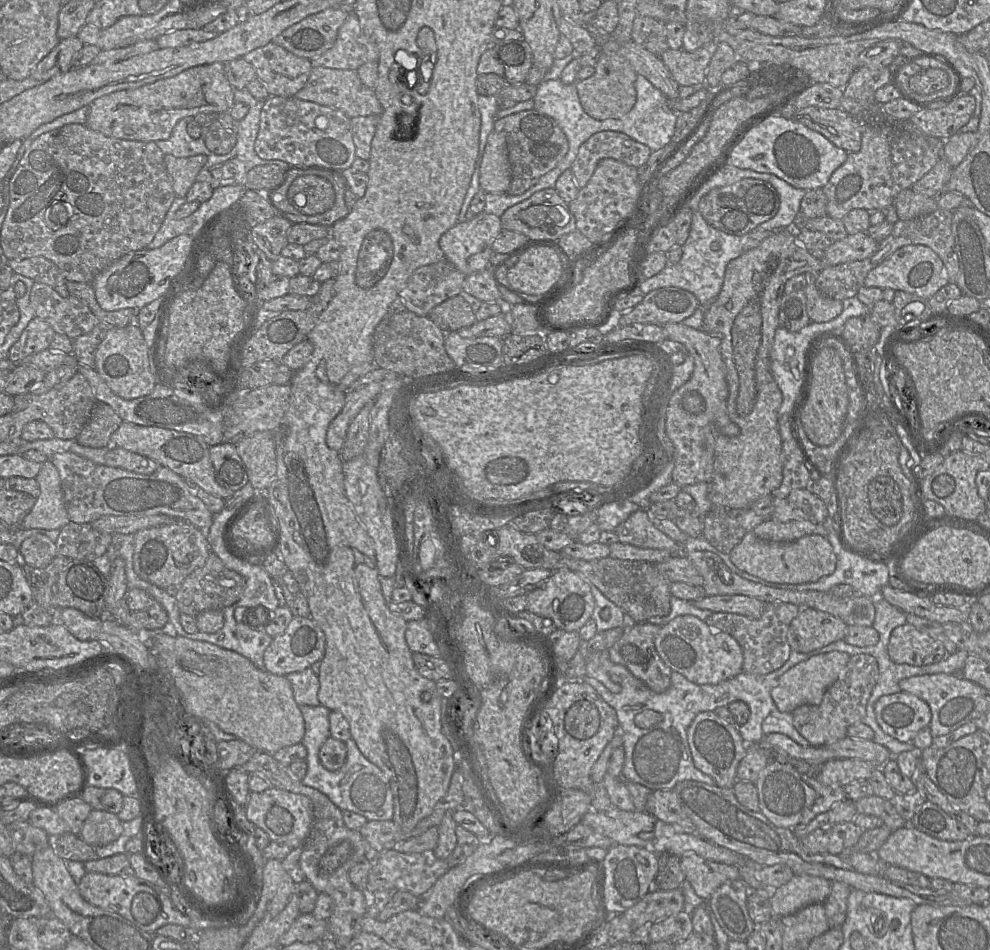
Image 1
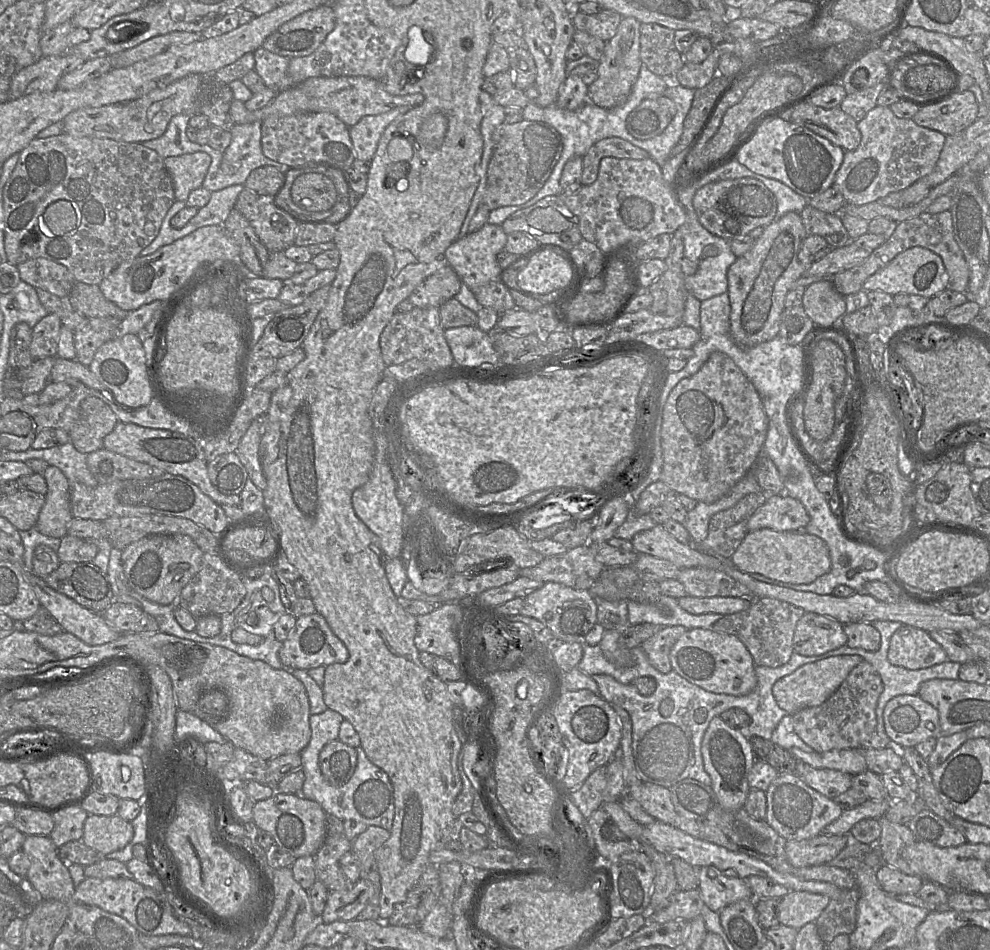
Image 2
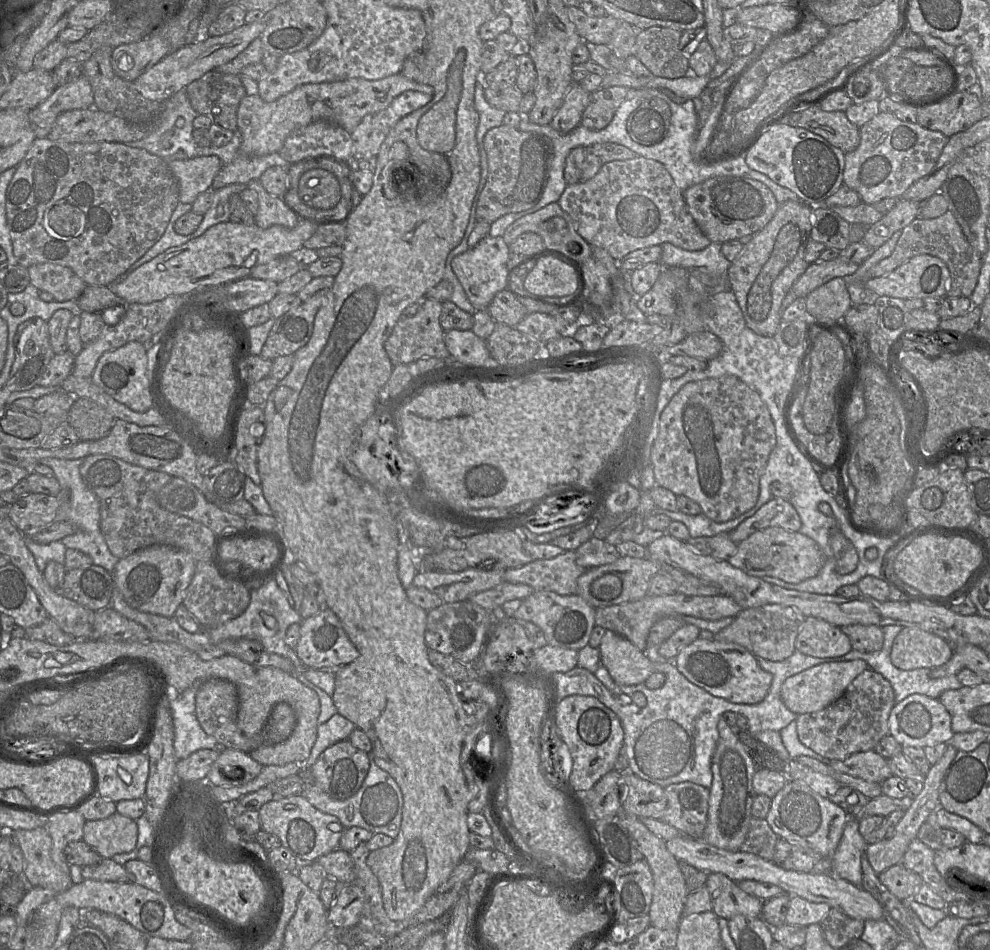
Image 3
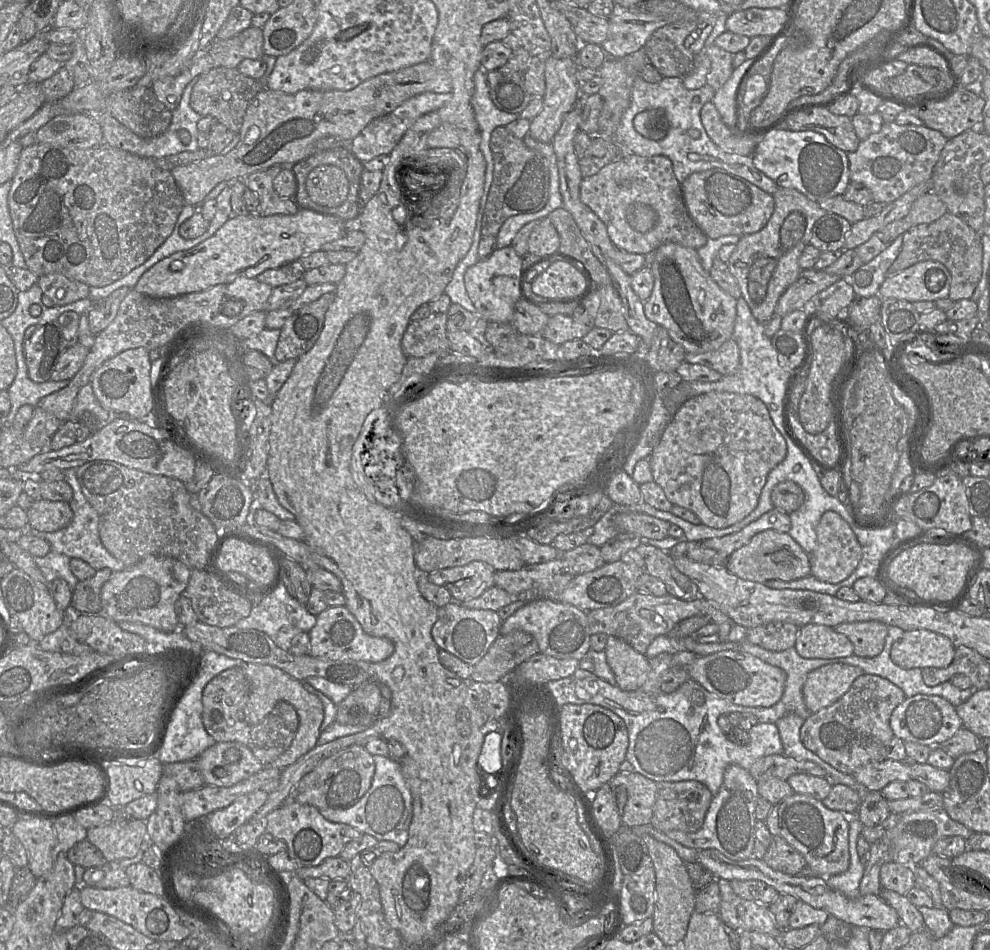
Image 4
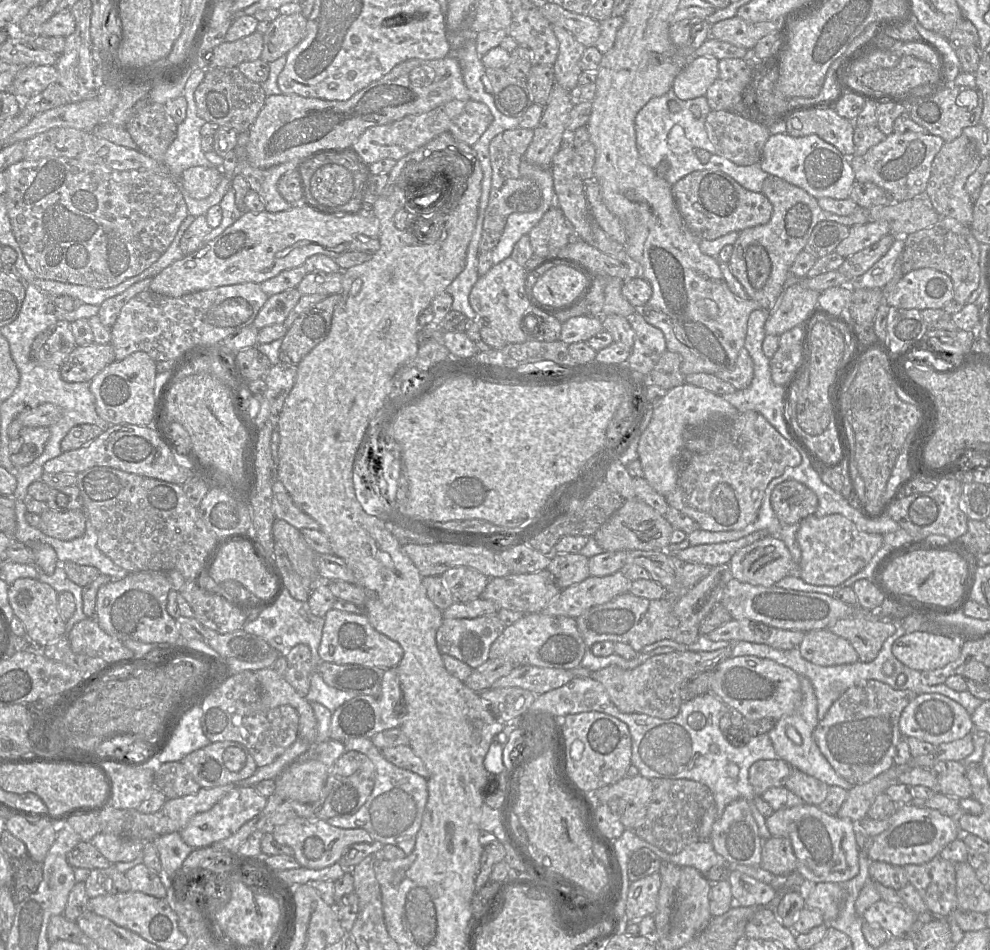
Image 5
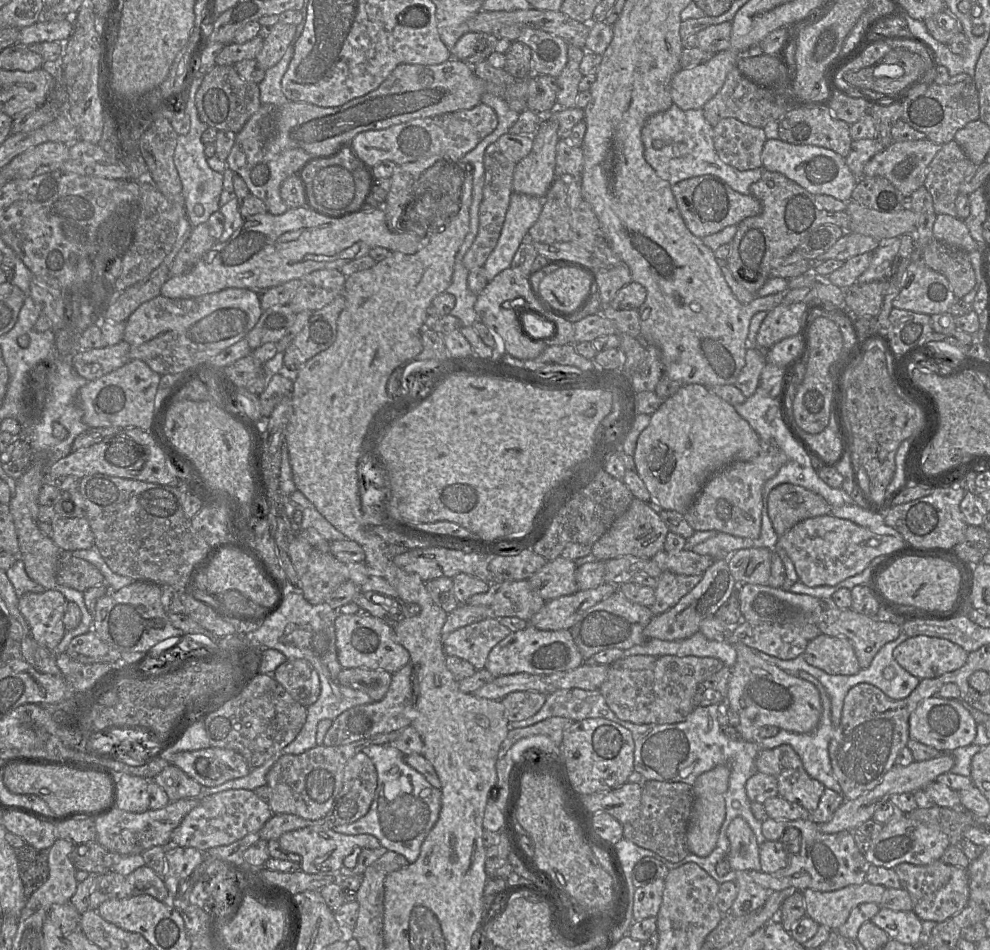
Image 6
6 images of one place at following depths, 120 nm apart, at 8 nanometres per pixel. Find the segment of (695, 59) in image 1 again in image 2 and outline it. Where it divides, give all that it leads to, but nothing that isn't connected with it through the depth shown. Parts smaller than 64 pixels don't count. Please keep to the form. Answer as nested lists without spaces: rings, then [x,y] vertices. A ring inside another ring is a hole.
[[[727,42],[714,45],[711,53],[703,62],[685,63],[675,73],[673,82],[693,90],[704,87],[716,76],[718,60],[723,54],[735,54],[735,45]]]

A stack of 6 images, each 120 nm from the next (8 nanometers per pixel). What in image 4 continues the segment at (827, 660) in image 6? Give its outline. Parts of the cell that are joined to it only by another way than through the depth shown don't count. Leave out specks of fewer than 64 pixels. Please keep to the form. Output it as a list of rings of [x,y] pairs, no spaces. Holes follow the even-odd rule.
[[[807,624],[799,629],[795,649],[803,658],[828,659],[854,654],[852,642],[833,627]]]

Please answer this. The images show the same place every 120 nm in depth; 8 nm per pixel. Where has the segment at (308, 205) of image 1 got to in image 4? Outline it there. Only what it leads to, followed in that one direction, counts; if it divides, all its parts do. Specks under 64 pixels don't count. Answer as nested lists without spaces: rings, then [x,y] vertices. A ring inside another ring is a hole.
[[[320,165],[312,169],[306,178],[305,187],[314,203],[329,208],[342,205],[349,193],[346,173],[333,165]]]

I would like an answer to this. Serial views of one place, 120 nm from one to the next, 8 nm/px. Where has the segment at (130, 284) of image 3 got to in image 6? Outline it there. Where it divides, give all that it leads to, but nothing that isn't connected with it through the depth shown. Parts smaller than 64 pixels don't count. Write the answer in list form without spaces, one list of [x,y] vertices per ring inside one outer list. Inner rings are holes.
[[[304,205],[297,208],[289,208],[285,213],[281,215],[273,215],[269,212],[262,214],[251,215],[244,219],[243,225],[238,228],[226,241],[217,242],[208,251],[206,251],[197,263],[185,274],[169,277],[161,287],[160,295],[171,299],[185,299],[202,296],[209,293],[219,292],[226,288],[248,288],[258,292],[265,291],[268,288],[283,284],[293,279],[301,279],[303,276],[321,269],[339,269],[345,264],[354,259],[358,259],[362,256],[368,255],[369,251],[374,247],[383,247],[390,251],[398,251],[403,254],[415,254],[423,245],[419,236],[413,232],[393,232],[386,223],[385,211],[383,206],[374,210],[356,211],[353,213],[345,214],[342,216],[329,216],[322,214],[315,209]]]

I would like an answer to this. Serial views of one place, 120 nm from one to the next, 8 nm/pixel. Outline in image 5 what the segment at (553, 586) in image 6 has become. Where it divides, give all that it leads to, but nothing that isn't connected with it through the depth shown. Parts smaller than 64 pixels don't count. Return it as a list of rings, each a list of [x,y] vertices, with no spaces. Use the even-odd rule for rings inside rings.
[[[553,553],[547,570],[553,575],[556,585],[562,590],[580,583],[590,576],[589,558],[580,553]]]

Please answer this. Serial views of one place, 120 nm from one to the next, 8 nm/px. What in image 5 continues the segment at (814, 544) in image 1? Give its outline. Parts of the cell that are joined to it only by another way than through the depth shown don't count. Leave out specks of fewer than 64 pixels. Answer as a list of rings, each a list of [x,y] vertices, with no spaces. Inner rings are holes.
[[[768,535],[738,550],[728,563],[733,578],[740,582],[764,587],[775,586],[784,577],[796,574],[796,565],[785,543]]]

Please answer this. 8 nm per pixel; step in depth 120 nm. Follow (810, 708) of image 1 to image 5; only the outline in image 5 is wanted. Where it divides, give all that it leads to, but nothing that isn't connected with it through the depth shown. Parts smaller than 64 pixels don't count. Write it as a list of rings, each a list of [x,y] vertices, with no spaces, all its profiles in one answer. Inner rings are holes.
[[[878,680],[857,681],[831,705],[825,717],[818,722],[813,738],[839,776],[853,786],[867,783],[894,765],[896,746],[903,738],[899,719],[903,709],[917,695],[912,690],[895,690]]]

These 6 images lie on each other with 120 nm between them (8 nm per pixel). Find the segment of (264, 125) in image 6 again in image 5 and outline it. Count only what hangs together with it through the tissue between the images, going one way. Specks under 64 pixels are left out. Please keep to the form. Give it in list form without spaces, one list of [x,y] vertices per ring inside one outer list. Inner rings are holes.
[[[244,131],[238,134],[237,144],[234,148],[234,152],[237,157],[237,174],[243,175],[245,180],[250,186],[250,189],[254,190],[262,199],[265,205],[265,210],[268,212],[280,212],[287,211],[292,208],[293,204],[287,202],[278,191],[278,181],[286,173],[296,170],[296,168],[302,164],[303,160],[292,160],[279,165],[272,166],[267,169],[261,169],[251,165],[248,159],[247,144],[249,141],[249,131]]]

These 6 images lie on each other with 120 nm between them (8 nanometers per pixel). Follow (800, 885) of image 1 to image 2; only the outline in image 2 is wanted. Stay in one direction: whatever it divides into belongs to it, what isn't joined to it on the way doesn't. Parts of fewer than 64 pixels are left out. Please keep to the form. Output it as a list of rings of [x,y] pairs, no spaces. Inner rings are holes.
[[[789,891],[780,899],[779,922],[800,929],[807,923],[815,922],[829,901],[829,897],[825,895],[805,891]]]

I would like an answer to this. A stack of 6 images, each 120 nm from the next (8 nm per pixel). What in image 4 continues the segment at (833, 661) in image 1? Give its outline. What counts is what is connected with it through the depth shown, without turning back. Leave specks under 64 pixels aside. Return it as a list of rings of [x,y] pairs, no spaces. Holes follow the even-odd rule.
[[[842,663],[821,666],[807,676],[803,697],[807,708],[815,713],[843,696],[853,681],[863,674],[861,668]]]

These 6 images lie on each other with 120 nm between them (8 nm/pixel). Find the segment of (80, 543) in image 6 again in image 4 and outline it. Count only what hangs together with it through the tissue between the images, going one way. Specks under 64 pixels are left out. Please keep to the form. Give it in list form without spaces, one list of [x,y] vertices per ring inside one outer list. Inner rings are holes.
[[[35,500],[26,512],[28,528],[41,533],[63,529],[73,518],[69,503],[62,501]]]

